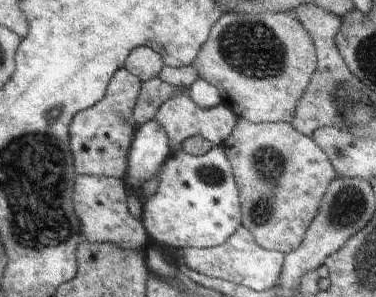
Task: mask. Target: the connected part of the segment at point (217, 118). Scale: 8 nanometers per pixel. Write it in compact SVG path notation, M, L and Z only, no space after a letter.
M180 88L175 91L156 112L153 117L167 133L169 145L172 151L181 149L181 143L192 136L202 136L213 143L214 146L222 145L234 129L238 117L232 113L223 103L213 108L201 108L192 98L189 89Z

